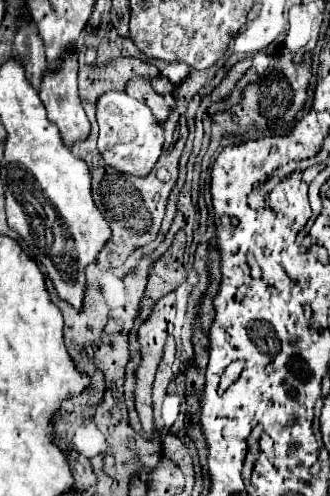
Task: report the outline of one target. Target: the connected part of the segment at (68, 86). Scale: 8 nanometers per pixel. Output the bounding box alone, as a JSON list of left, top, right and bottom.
[40,51,90,147]

